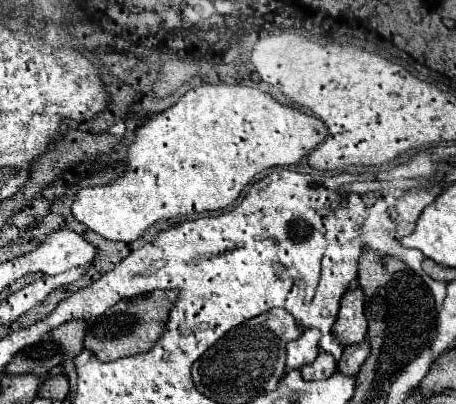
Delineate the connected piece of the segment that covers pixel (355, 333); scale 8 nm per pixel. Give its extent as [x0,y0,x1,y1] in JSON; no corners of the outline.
[333,286,367,346]

